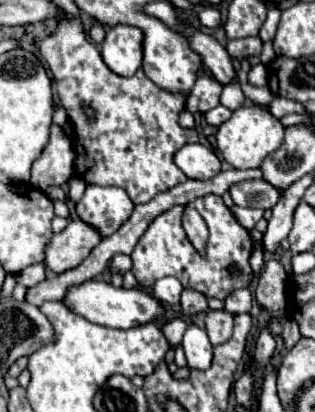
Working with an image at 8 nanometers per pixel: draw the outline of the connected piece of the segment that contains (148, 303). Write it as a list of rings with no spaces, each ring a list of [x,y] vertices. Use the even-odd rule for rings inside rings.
[[[88,280],[82,284],[74,284],[66,290],[66,296],[62,298],[62,304],[72,310],[74,314],[84,316],[90,322],[102,324],[102,326],[110,326],[110,328],[134,328],[138,324],[146,324],[150,320],[158,320],[164,314],[162,304],[142,292],[142,290],[126,290],[126,288],[114,288],[110,282],[104,280]]]

